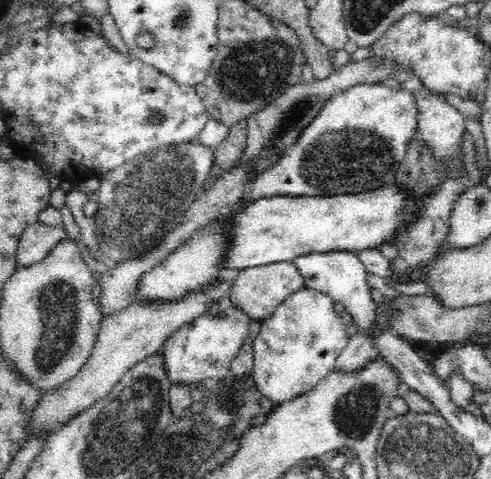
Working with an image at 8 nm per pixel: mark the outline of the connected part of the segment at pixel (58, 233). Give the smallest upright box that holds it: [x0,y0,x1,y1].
[16,221,68,267]

